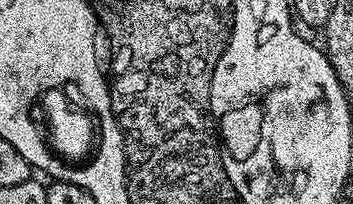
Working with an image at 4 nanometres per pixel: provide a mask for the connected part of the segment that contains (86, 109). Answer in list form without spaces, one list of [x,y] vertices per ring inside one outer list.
[[[46,81],[38,86],[37,92],[26,99],[26,123],[37,127],[40,133],[40,142],[47,148],[49,154],[55,159],[68,163],[86,163],[97,159],[105,139],[102,130],[101,117],[94,104],[90,103],[85,95],[72,81],[54,85]]]

